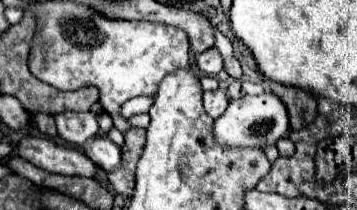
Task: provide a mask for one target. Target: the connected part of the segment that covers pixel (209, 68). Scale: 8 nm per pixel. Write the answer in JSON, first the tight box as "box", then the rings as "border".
{"box":[196,47,224,77],"border":[[[212,47],[212,49],[204,51],[204,53],[198,53],[198,55],[196,55],[196,65],[198,65],[198,69],[200,69],[202,73],[212,75],[212,77],[218,75],[218,73],[224,69],[222,55],[220,55],[220,51],[218,51],[216,47]]]}

